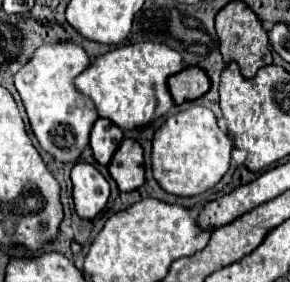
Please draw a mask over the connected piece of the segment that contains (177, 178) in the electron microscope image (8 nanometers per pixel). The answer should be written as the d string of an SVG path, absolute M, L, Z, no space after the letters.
M189 107L179 111L155 131L153 135L153 177L159 187L171 195L193 197L215 187L229 169L233 141L217 125L213 111L207 107Z

